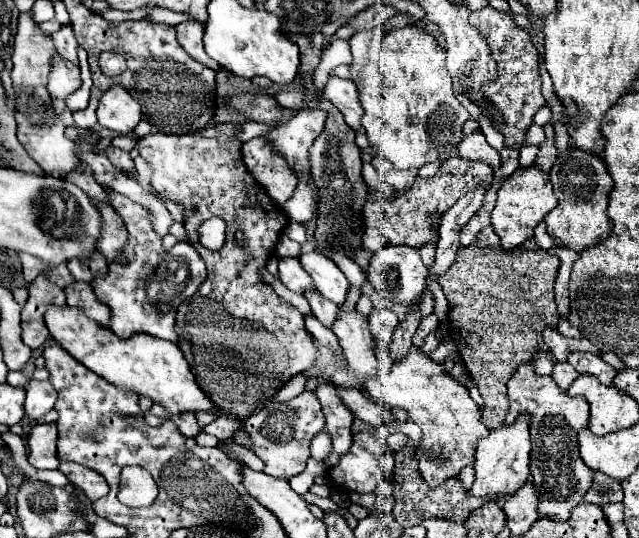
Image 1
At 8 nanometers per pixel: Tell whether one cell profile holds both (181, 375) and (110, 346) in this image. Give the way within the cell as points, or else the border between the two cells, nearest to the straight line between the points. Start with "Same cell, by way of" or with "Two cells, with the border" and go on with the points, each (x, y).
Same cell, by way of (175, 382), (144, 355)

